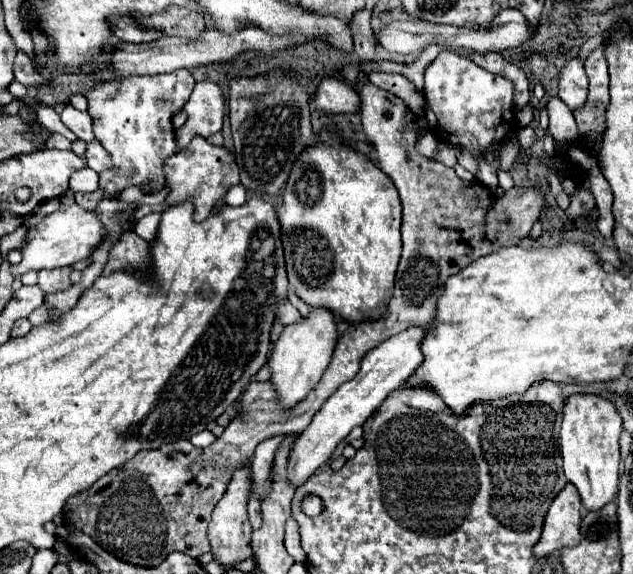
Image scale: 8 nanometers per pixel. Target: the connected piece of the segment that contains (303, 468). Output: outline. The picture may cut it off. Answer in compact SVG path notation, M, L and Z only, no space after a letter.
M410 327L402 331L402 335L394 335L388 341L380 343L376 349L372 349L360 367L360 373L338 387L334 395L328 397L328 401L322 405L322 409L314 415L312 423L306 427L306 431L300 433L300 437L294 441L290 457L288 457L288 481L292 487L300 487L306 483L306 479L320 467L324 465L336 445L344 441L344 437L358 425L364 425L366 419L382 405L382 401L398 389L422 363L422 351L420 351L420 341L426 333L426 327Z

